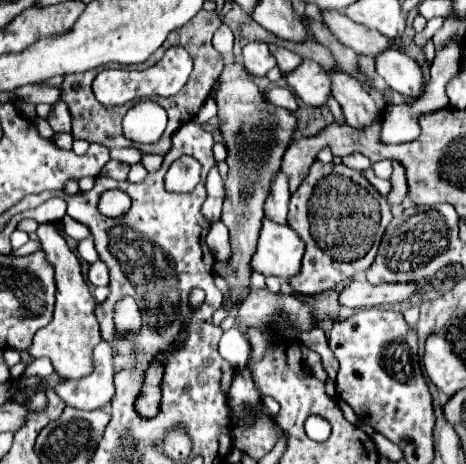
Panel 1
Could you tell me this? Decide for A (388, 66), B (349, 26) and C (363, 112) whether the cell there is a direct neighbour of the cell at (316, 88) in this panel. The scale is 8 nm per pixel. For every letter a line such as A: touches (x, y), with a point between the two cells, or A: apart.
A: apart
B: apart
C: touches (330, 82)

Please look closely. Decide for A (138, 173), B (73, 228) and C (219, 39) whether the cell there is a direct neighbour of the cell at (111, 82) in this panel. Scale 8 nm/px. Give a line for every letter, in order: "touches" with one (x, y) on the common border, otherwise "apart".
A: apart
B: apart
C: apart

